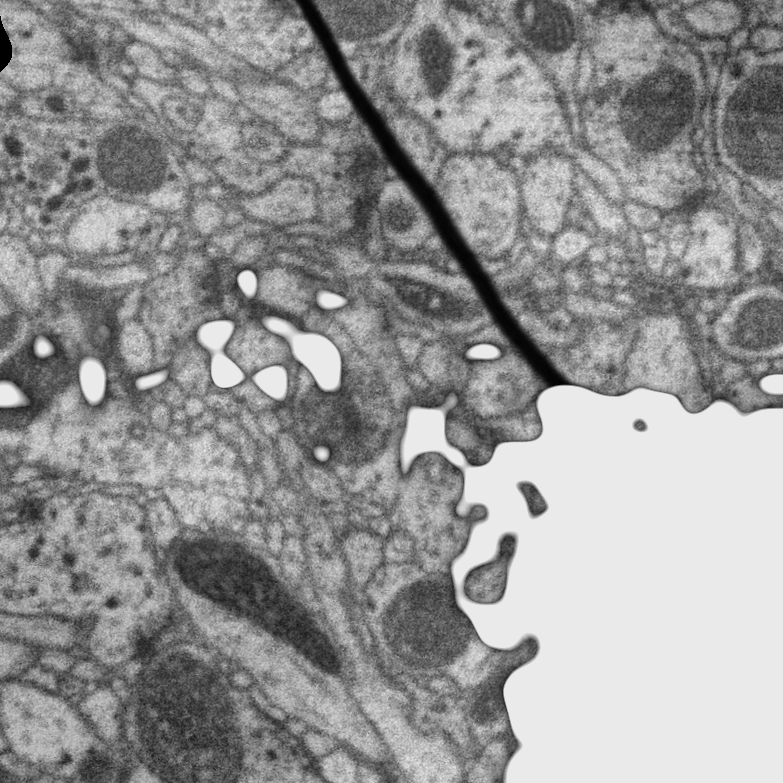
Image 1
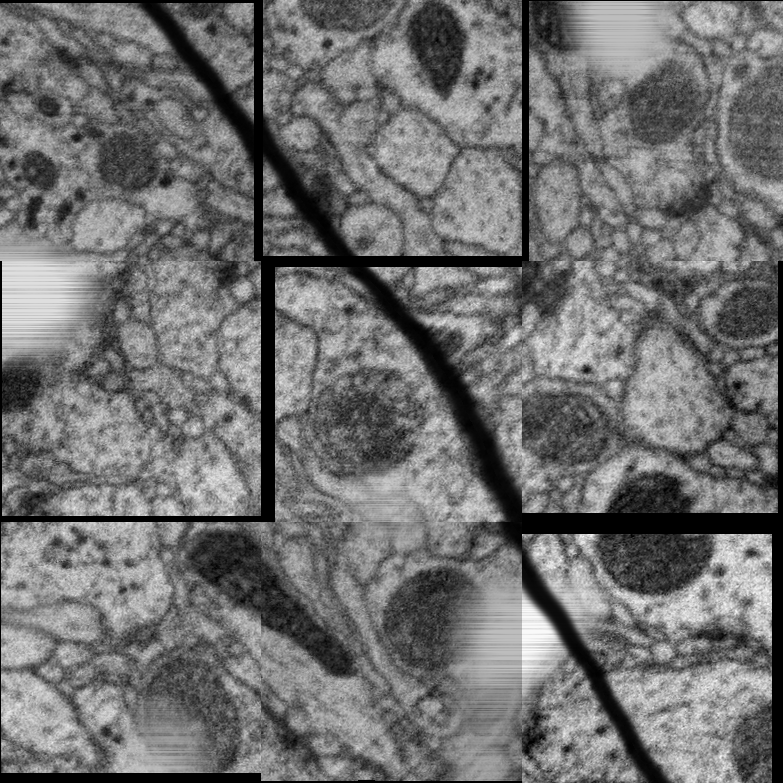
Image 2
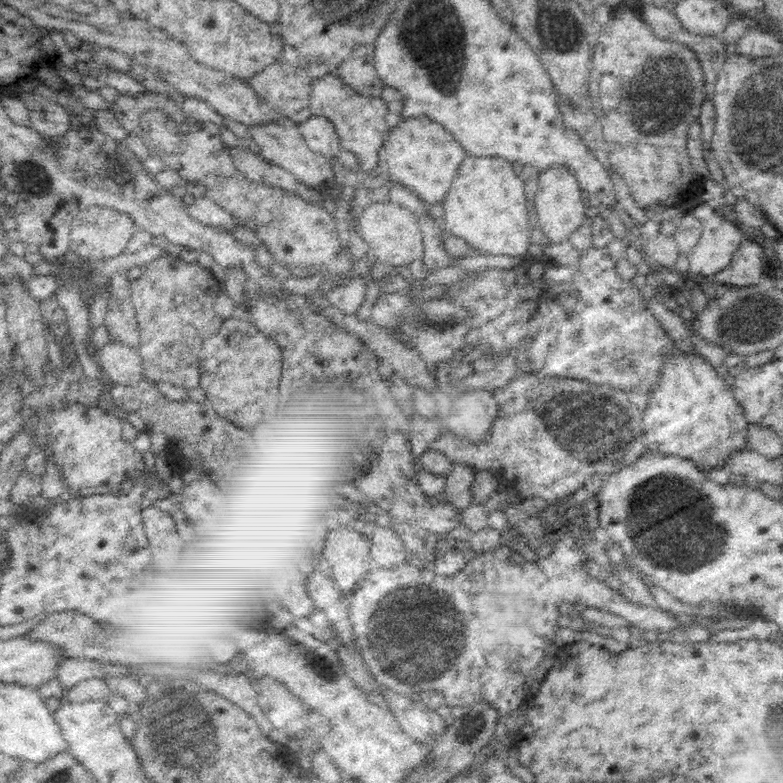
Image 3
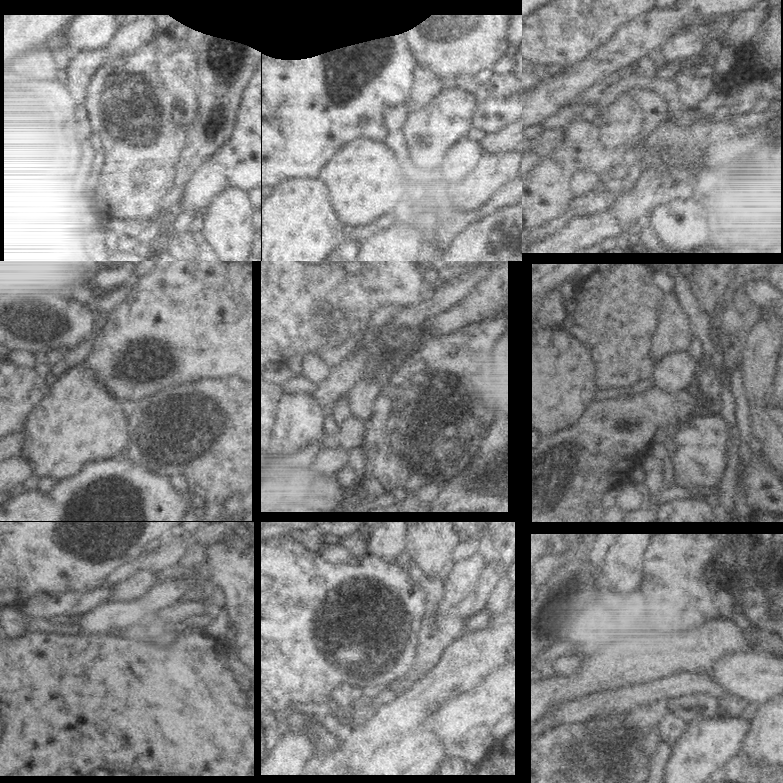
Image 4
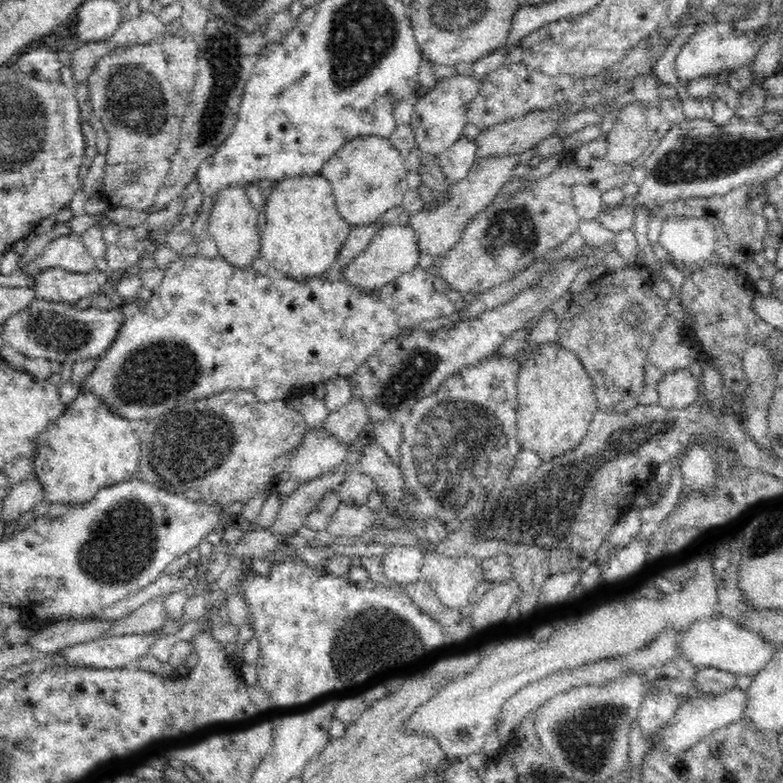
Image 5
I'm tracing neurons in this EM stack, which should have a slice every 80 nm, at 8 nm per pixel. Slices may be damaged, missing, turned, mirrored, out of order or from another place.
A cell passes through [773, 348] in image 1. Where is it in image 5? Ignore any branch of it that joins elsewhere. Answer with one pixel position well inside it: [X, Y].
[49, 331]

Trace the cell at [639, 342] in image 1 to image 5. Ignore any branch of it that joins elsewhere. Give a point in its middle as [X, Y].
[89, 447]

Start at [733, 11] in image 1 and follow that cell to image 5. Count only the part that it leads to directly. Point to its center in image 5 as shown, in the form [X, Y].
[98, 19]

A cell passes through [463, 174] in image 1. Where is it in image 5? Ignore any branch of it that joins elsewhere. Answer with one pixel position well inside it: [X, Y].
[304, 231]

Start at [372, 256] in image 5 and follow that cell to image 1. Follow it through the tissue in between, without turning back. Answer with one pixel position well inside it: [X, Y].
[408, 215]

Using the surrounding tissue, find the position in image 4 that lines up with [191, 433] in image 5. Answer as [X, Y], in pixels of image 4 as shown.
[177, 421]

